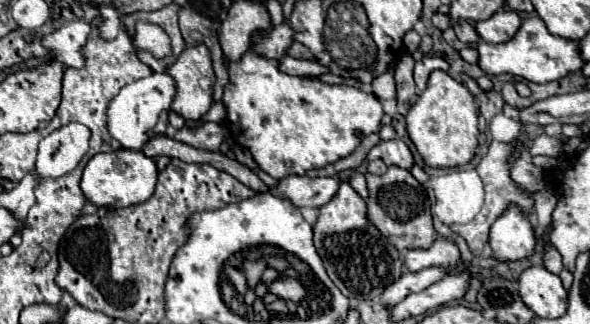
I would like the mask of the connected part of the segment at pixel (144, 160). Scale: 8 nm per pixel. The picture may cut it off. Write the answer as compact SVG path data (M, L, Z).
M118 149L114 153L98 153L88 161L80 189L86 201L96 207L128 207L146 201L154 193L156 181L158 181L158 171L154 159L146 157L140 151Z

